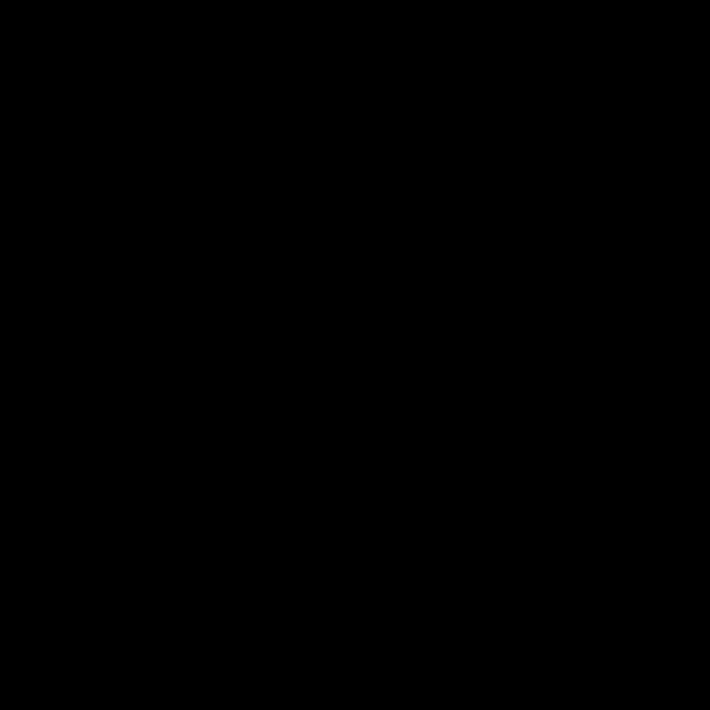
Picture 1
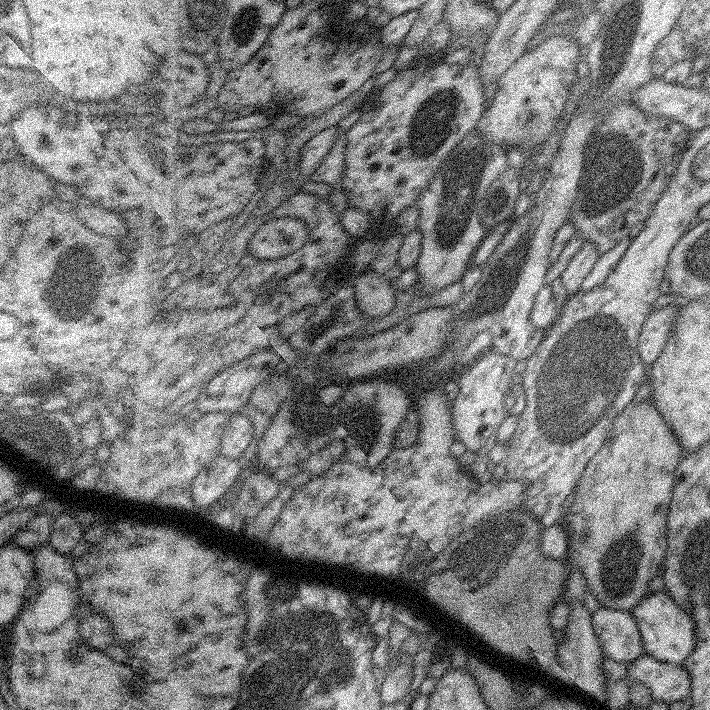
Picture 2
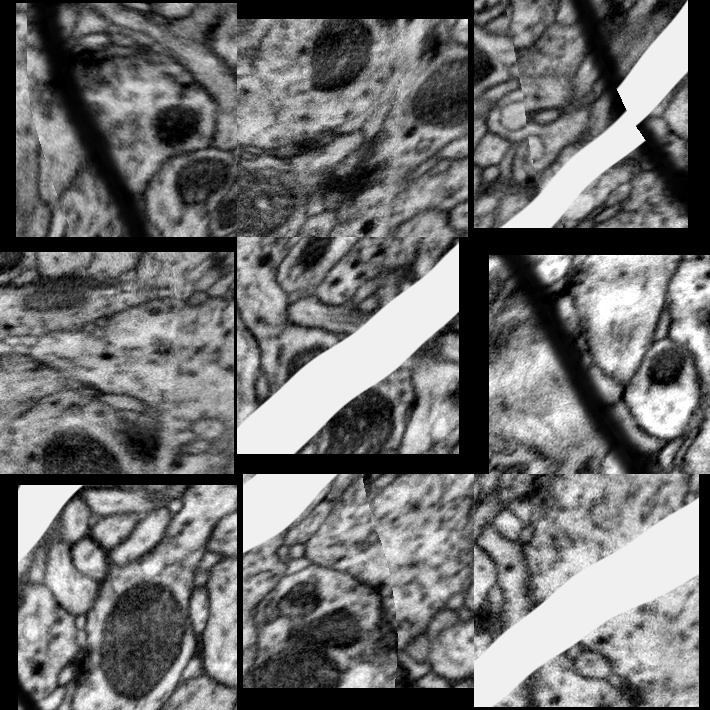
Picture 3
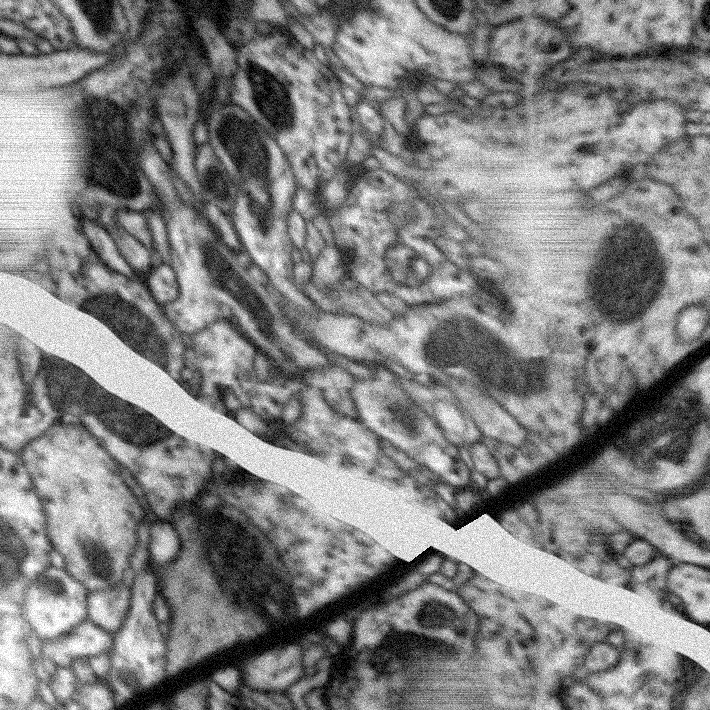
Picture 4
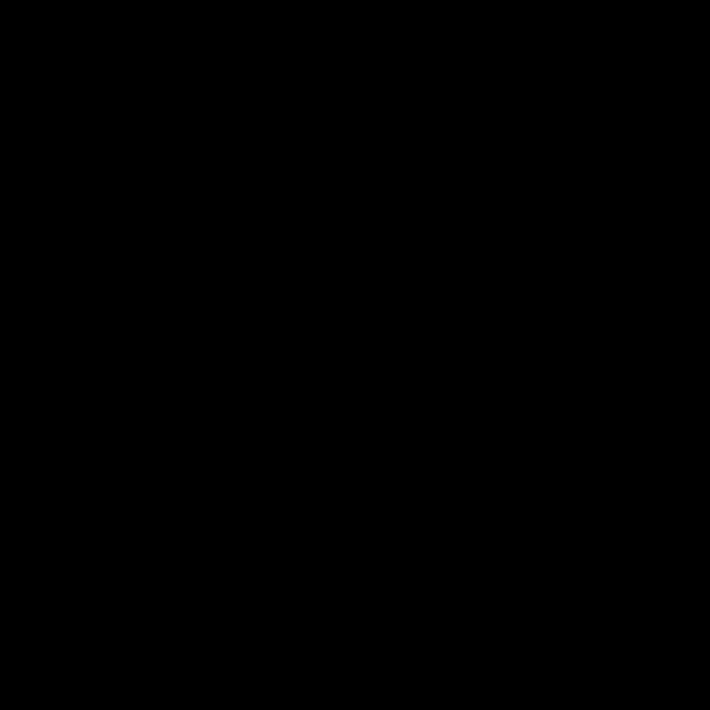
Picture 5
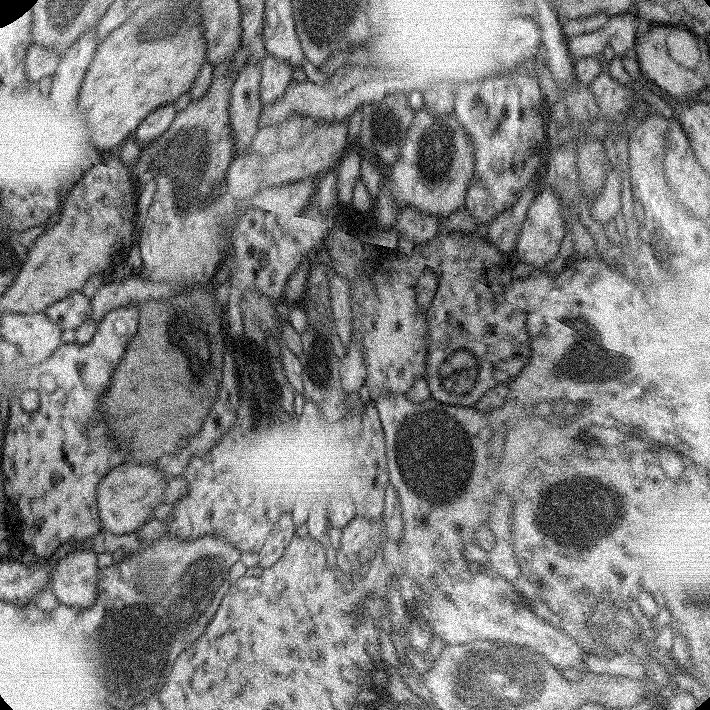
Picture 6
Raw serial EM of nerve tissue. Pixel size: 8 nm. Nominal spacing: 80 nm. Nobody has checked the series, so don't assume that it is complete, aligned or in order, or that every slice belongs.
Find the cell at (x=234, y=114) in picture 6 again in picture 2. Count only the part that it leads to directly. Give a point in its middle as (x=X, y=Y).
(x=606, y=263)

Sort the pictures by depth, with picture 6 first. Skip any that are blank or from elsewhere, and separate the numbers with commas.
6, 3, 4, 2

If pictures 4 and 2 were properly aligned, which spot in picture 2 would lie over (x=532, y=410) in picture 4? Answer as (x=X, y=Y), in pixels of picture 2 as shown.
(x=181, y=379)

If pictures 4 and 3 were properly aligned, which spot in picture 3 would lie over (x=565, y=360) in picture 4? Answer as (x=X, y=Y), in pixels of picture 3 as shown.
(x=405, y=95)

